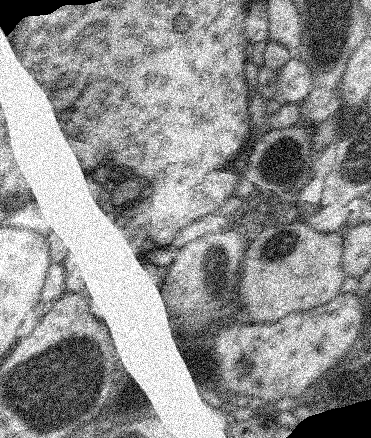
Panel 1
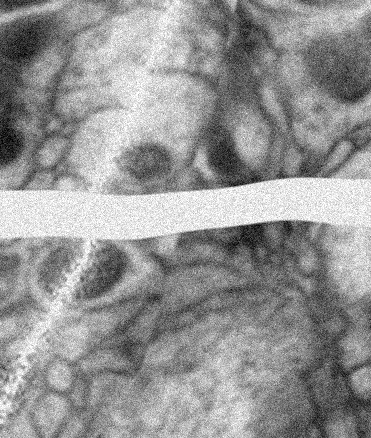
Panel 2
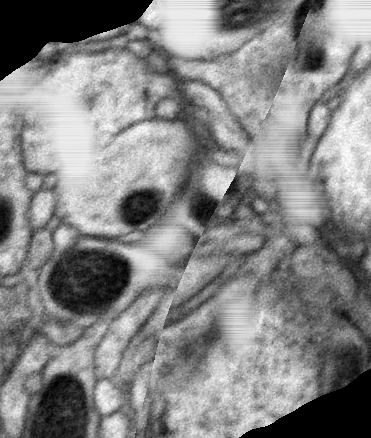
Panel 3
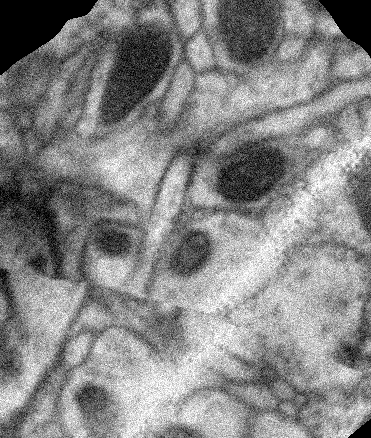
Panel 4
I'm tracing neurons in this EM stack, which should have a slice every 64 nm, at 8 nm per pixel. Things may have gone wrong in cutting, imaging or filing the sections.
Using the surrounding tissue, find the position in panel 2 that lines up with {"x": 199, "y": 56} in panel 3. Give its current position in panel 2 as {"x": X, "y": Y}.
{"x": 271, "y": 10}

